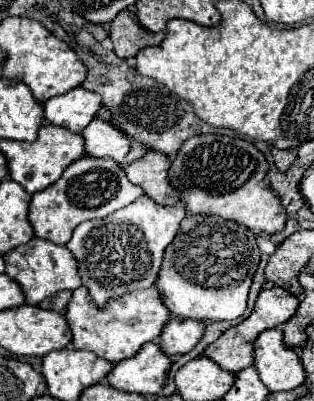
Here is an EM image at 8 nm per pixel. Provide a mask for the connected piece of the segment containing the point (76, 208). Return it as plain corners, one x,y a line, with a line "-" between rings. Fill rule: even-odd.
79,158
65,168
63,176
55,184
33,194
29,204
29,224
37,238
67,244
81,222
105,218
107,214
135,202
139,196
143,196
141,188
133,186
123,168
111,158

